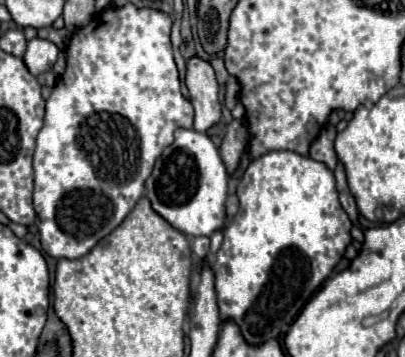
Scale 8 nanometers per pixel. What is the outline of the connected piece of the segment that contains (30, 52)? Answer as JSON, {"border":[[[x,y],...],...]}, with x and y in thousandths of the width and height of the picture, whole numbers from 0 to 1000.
{"border":[[[86,104],[67,120],[67,148],[62,148],[57,171],[81,210],[96,210],[96,204],[126,199],[141,160],[146,160],[146,132],[136,120]]]}

